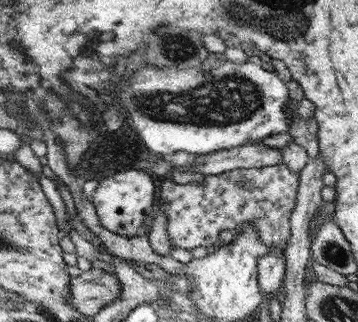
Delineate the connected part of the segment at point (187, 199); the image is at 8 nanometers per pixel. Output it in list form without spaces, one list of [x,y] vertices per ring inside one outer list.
[[[280,163],[262,168],[234,169],[218,175],[206,175],[204,183],[197,181],[187,184],[178,184],[174,181],[165,181],[160,187],[159,210],[167,214],[168,234],[172,247],[192,250],[197,246],[212,246],[220,242],[222,230],[239,233],[246,225],[257,228],[259,239],[267,247],[282,247],[287,245],[289,238],[289,218],[294,210],[295,198],[299,187],[300,172],[292,172],[289,166]]]

